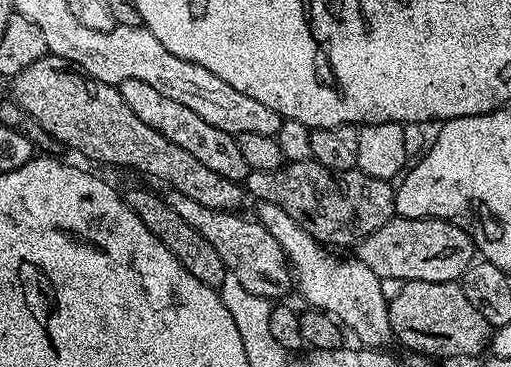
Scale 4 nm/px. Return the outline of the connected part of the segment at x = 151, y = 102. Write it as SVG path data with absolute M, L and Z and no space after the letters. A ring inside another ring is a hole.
M128 78L123 84L117 85L117 89L124 102L128 102L132 114L136 114L140 122L152 126L156 134L164 134L168 142L176 142L176 146L188 150L188 154L194 155L199 162L204 162L208 170L216 170L216 174L224 174L224 178L229 180L245 181L251 170L248 162L244 162L240 155L240 146L231 133L212 126L212 122L204 122L200 114L195 114L193 110L188 110L188 106L160 94L160 90L148 86L148 82L140 82L140 78Z

